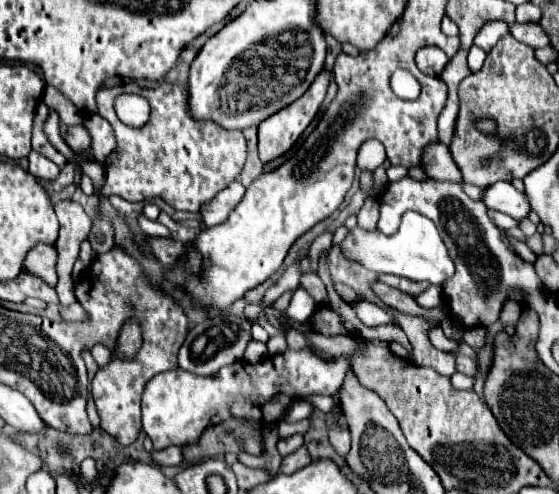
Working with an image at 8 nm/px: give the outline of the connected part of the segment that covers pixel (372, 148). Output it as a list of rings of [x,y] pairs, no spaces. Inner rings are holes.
[[[366,139],[358,149],[358,169],[374,171],[378,165],[382,165],[386,159],[384,145],[378,139]]]

